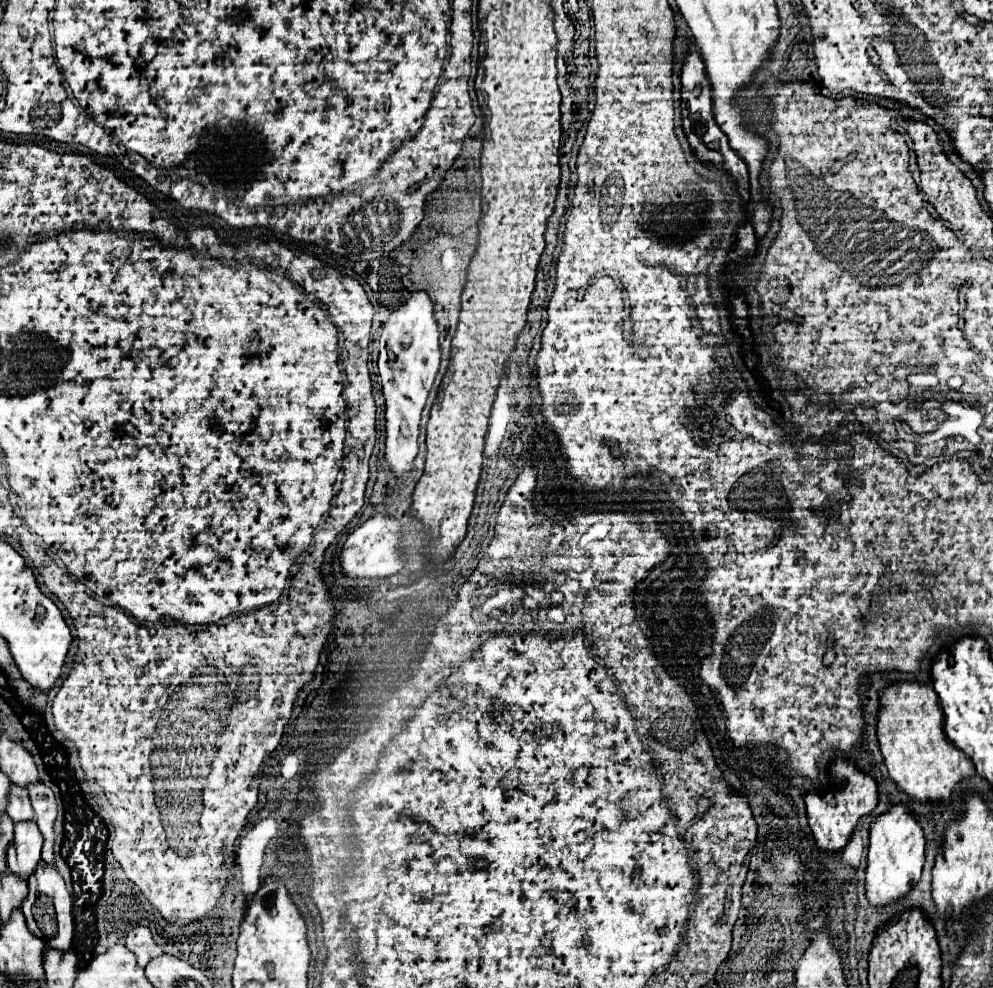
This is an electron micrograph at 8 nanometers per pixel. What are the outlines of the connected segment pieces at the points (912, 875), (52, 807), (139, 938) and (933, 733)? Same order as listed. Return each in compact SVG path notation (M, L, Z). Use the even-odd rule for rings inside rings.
M893 806L871 824L869 858L865 870L865 898L873 908L889 906L907 896L917 884L925 862L925 836L905 806Z
M31 784L27 790L29 790L29 798L31 798L31 804L33 804L33 810L37 814L35 824L39 826L39 830L43 834L43 840L45 840L41 858L47 864L55 864L55 856L53 856L53 844L55 844L53 822L57 818L55 796L53 796L51 788L47 788L45 784Z
M137 926L127 934L127 944L125 944L135 956L137 956L137 964L141 968L145 968L149 964L149 960L157 958L163 954L161 946L155 944L149 928L145 926Z
M899 682L883 690L877 736L889 778L899 786L901 792L921 804L951 804L955 786L975 774L973 762L947 742L943 732L943 712L935 690L929 686L917 682Z

